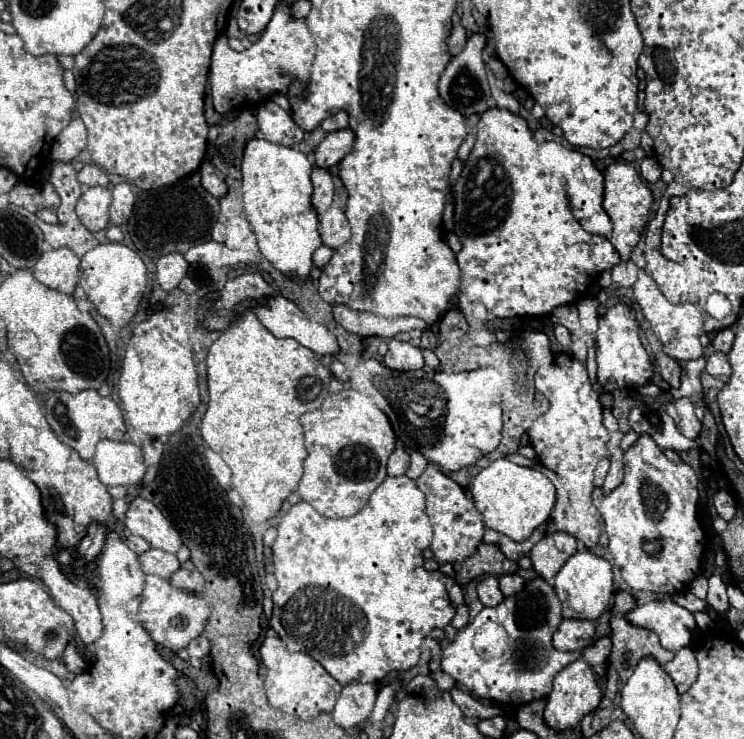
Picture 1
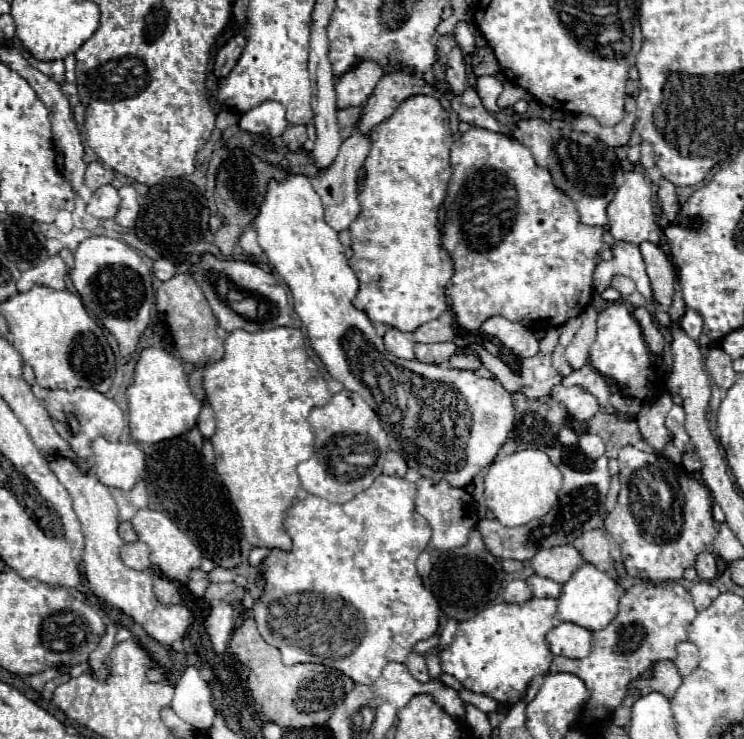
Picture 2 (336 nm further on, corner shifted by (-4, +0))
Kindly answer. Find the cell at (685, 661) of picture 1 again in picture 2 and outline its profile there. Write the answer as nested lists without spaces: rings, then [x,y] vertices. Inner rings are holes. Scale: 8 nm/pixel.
[[[683,641],[677,645],[677,659],[675,659],[677,671],[687,677],[697,665],[699,665],[699,653],[697,647],[691,641]]]

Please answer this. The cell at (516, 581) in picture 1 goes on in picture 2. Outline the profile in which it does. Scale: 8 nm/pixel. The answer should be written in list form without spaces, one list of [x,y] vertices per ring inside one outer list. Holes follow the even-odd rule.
[[[531,575],[527,579],[527,583],[535,597],[557,597],[561,593],[561,583],[555,583],[555,581],[539,577],[539,575]]]

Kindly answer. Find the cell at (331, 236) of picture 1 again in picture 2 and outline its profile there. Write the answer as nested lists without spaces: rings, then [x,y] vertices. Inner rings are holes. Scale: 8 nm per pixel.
[[[359,129],[353,131],[353,135],[349,139],[343,141],[335,161],[325,169],[325,173],[319,173],[311,183],[313,189],[317,191],[317,195],[323,201],[325,207],[325,221],[335,229],[335,231],[343,231],[349,229],[349,225],[357,219],[361,205],[358,201],[358,172],[361,165],[365,163],[367,155],[371,149],[371,137],[367,133],[361,133]]]

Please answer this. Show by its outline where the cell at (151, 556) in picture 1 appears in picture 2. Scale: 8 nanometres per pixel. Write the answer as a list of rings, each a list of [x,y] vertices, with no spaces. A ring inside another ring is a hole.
[[[135,541],[135,543],[125,543],[121,547],[121,561],[137,571],[147,571],[151,567],[149,561],[149,547],[143,541]]]

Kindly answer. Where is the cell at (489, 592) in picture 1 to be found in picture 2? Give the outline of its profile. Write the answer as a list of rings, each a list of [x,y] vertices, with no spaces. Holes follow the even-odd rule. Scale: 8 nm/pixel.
[[[515,579],[505,587],[505,601],[507,603],[525,603],[531,597],[533,597],[533,593],[523,579]]]

